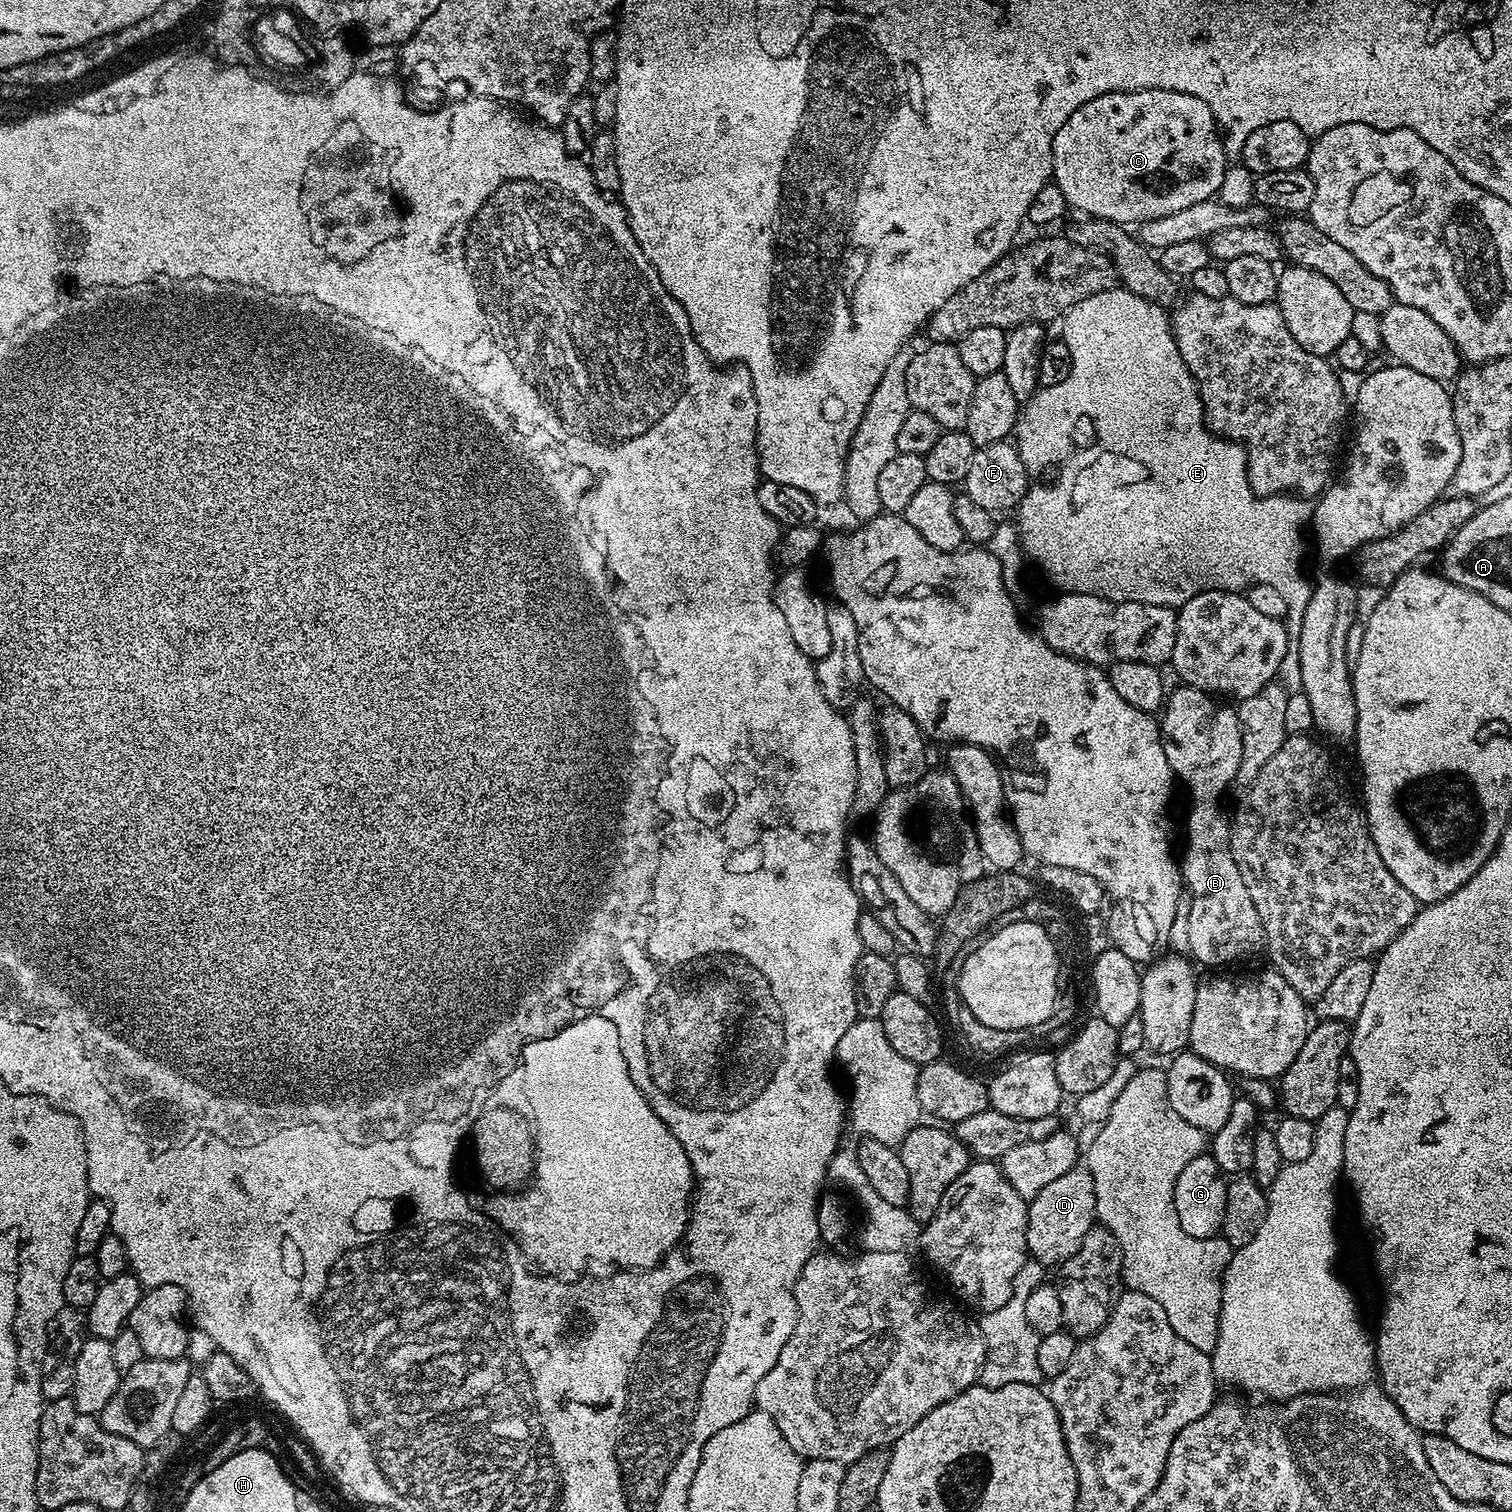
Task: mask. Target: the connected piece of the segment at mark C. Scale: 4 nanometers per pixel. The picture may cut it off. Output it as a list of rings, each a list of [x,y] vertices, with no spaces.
[[[1161,88],[1102,94],[1078,106],[1078,110],[1062,122],[1062,130],[1054,134],[1052,180],[1058,190],[1062,190],[1069,209],[1077,208],[1088,218],[1139,226],[1145,220],[1175,214],[1185,206],[1194,206],[1194,202],[1211,200],[1217,195],[1226,169],[1226,144],[1222,136],[1220,141],[1219,135],[1211,103],[1196,94]]]

